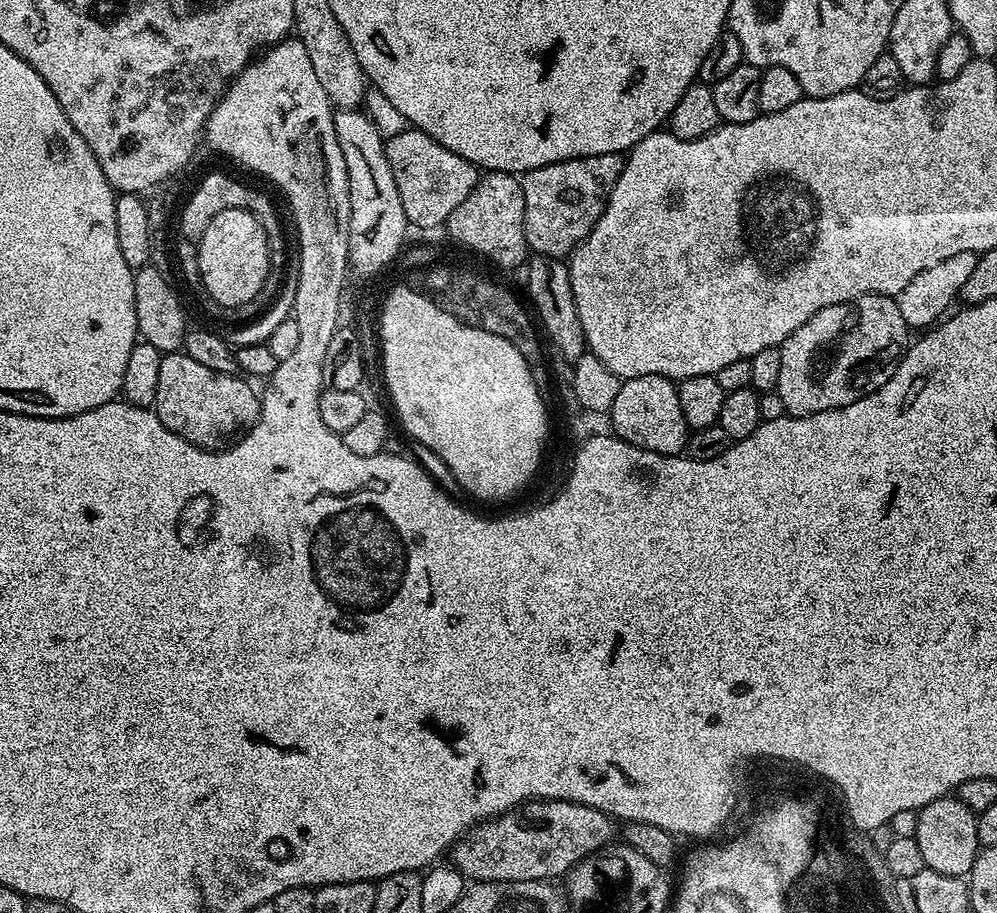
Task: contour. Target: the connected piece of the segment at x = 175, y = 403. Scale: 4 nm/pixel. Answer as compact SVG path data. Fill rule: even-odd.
M183 351L165 352L158 370L154 411L162 426L186 438L186 442L209 450L230 448L256 425L260 417L260 396L251 386L239 375L210 370L194 362L194 358L184 355Z

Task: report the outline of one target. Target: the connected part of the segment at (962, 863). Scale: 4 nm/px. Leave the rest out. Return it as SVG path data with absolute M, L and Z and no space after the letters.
M949 794L938 798L917 811L915 838L922 852L925 868L947 876L967 877L972 871L976 853L980 848L976 813L971 812L955 795Z

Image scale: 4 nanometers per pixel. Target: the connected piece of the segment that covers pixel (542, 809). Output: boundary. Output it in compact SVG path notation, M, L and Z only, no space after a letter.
M530 800L503 816L476 825L452 845L450 860L455 868L472 882L551 881L556 878L552 876L563 877L572 871L577 862L605 847L613 839L612 824L614 825L613 817L585 804L571 804L569 800Z

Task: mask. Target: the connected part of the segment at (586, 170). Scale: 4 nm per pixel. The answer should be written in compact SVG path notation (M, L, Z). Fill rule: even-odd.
M611 152L554 162L550 166L538 166L534 170L523 173L519 181L524 199L524 237L529 249L537 256L571 257L576 245L586 239L603 214L612 187L618 182L623 169L624 156L618 152Z

